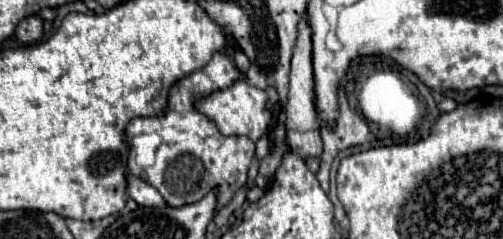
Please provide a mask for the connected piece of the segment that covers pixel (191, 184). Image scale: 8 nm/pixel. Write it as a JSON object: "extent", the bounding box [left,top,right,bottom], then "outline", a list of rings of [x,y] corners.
{"extent":[127,52,255,212],"outline":[[[217,52],[205,68],[179,80],[171,88],[165,116],[135,118],[129,122],[127,136],[157,132],[163,138],[159,150],[155,152],[155,164],[149,168],[131,166],[129,172],[137,178],[143,178],[151,186],[155,186],[169,206],[179,208],[179,206],[195,204],[211,190],[215,190],[217,192],[215,212],[219,212],[245,186],[247,170],[255,156],[255,144],[247,136],[223,136],[217,124],[195,108],[197,100],[207,98],[217,90],[225,90],[243,78],[245,78],[243,72],[231,60],[225,54]]]}

